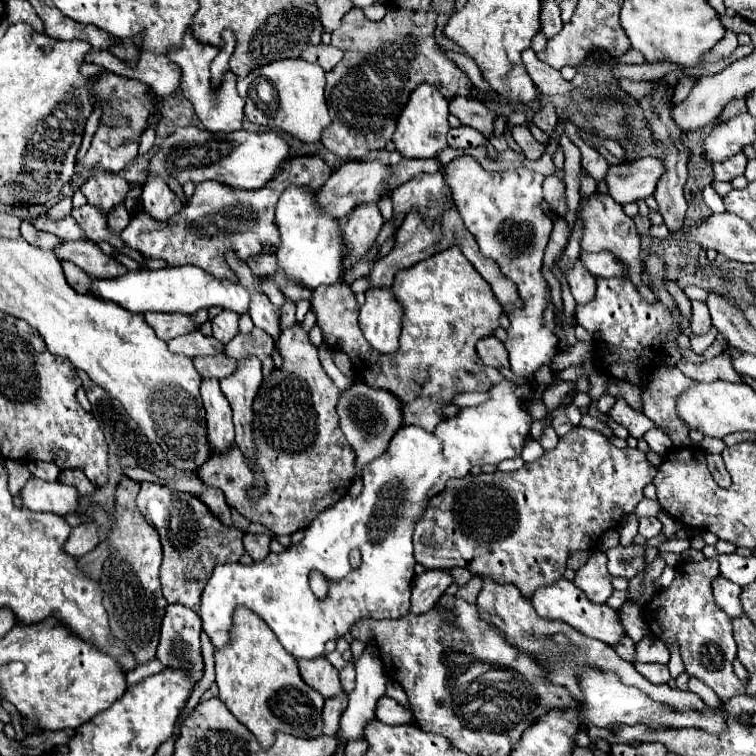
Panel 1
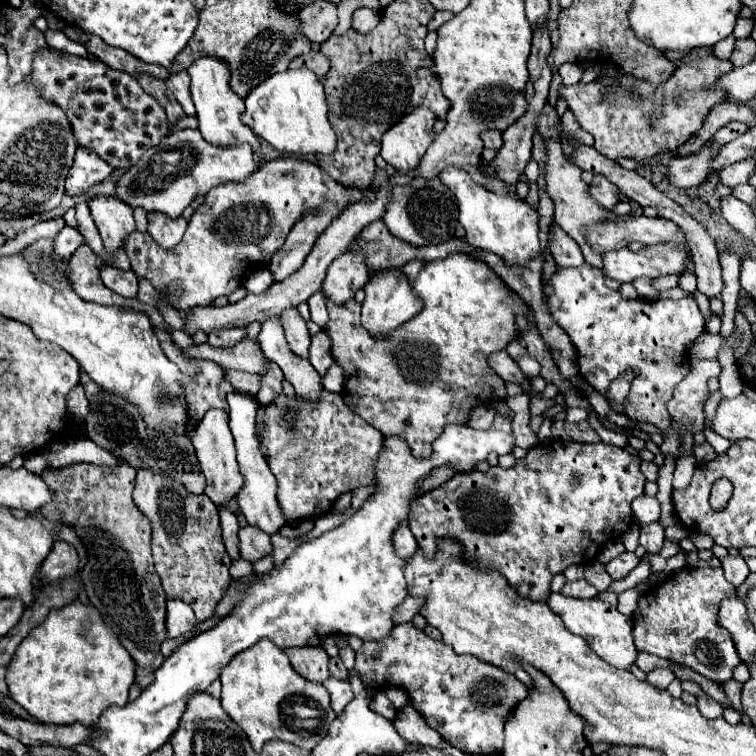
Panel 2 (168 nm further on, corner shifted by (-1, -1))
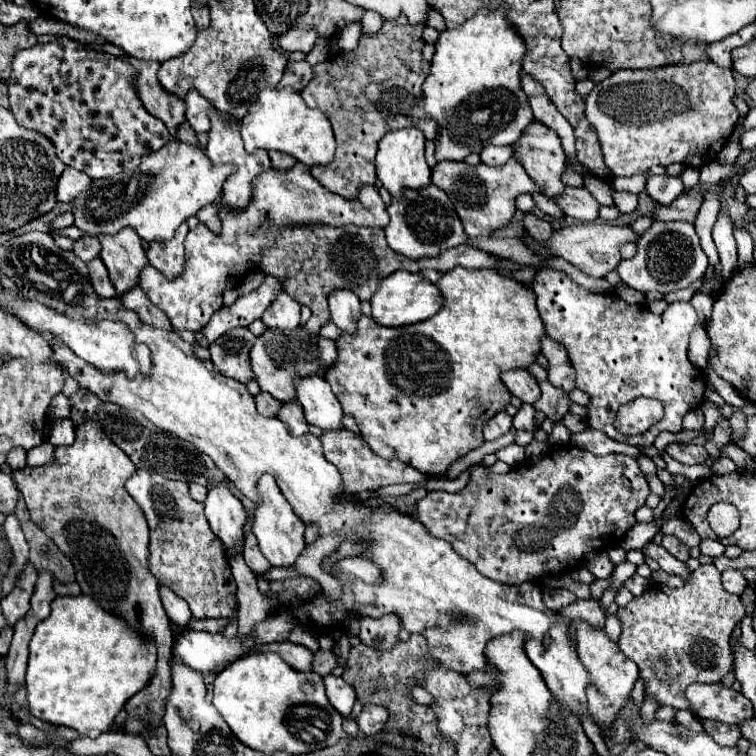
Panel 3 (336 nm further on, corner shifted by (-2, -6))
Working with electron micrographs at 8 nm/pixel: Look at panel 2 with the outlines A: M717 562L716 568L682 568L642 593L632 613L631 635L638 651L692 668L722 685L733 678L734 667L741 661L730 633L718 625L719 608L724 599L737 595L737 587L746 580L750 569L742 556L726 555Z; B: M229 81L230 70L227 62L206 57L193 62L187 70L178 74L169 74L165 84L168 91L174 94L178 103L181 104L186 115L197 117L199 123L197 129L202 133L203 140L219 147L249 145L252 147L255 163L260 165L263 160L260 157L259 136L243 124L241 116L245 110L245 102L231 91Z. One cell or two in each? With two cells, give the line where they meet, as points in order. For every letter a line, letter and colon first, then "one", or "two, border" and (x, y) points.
A: two, border (720, 565), (723, 575), (736, 587)
B: two, border (187, 70), (190, 78), (190, 96), (197, 116)

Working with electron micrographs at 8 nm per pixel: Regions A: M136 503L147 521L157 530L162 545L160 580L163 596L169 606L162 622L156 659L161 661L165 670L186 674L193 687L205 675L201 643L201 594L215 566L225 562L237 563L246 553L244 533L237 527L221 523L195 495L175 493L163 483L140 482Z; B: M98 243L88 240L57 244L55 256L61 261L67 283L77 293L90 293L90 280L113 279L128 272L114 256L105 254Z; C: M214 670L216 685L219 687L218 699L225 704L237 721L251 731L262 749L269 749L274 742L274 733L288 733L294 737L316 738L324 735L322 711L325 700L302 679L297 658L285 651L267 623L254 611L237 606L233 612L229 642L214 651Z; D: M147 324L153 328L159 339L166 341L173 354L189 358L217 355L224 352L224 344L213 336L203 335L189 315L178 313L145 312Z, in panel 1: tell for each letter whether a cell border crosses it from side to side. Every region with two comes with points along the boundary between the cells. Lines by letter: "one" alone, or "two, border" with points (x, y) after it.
A: two, border (169, 604), (184, 604), (199, 613)
B: two, border (61, 262), (74, 262), (90, 279)
C: one
D: two, border (199, 329), (196, 328), (189, 332), (178, 334), (166, 342)

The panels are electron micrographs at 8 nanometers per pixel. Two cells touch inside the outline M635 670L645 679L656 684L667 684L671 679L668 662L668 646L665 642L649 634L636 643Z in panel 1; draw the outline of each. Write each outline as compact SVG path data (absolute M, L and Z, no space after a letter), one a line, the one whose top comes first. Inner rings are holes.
M649 634L641 641L636 643L635 651L635 664L637 663L661 663L666 664L668 662L668 646L665 642L655 637L653 634Z
M637 663L634 664L635 670L645 679L656 684L667 684L671 679L669 668L661 663Z

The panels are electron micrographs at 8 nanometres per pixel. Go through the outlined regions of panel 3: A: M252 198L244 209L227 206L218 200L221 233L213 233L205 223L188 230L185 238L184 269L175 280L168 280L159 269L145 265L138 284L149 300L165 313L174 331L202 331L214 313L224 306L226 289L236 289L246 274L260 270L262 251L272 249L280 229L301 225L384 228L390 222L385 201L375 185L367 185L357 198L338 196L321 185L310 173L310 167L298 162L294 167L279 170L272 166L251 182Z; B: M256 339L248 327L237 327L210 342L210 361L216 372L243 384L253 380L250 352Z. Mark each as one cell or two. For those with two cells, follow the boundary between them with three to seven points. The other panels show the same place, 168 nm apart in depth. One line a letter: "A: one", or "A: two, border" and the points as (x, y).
A: one
B: one

